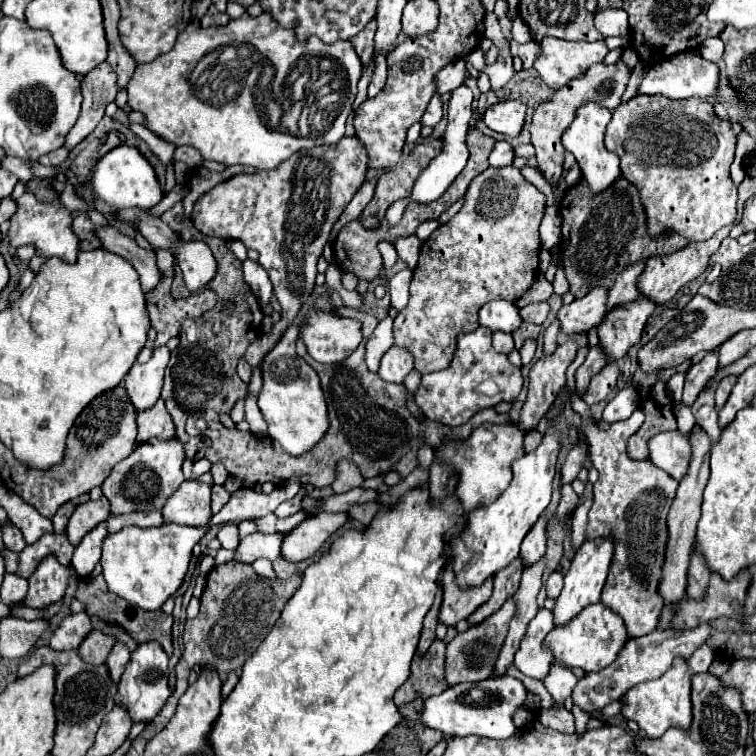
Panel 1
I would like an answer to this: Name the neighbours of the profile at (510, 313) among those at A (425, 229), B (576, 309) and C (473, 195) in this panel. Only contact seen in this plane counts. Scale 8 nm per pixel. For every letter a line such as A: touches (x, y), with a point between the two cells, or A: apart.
A: apart
B: apart
C: touches (488, 302)

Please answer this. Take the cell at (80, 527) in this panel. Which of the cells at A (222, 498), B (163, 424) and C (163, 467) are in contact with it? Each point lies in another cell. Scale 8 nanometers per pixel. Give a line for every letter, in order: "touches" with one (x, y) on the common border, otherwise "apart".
A: apart
B: apart
C: touches (109, 503)

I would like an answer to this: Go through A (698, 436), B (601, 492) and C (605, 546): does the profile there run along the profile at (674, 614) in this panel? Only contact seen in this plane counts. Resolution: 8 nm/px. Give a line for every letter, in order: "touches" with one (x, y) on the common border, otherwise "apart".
A: touches (677, 603)
B: touches (659, 617)
C: apart

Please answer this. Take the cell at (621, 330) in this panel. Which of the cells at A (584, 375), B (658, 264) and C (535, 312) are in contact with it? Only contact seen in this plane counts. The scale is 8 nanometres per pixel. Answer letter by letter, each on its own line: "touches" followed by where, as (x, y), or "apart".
A: touches (605, 351)
B: touches (649, 299)
C: apart

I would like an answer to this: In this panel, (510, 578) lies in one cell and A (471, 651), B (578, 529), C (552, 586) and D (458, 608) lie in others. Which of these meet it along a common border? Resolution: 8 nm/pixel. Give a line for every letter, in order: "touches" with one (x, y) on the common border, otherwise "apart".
A: touches (492, 614)
B: apart
C: apart
D: touches (486, 600)

